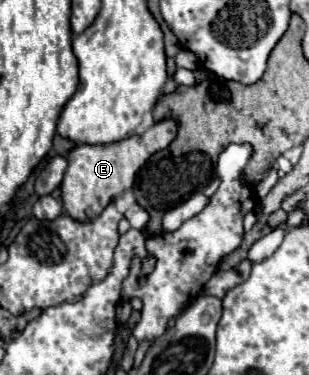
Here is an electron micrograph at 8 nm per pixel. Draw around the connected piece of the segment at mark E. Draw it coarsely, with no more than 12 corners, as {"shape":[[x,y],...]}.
{"shape":[[173,118],[67,152],[63,206],[93,220],[171,144]]}

